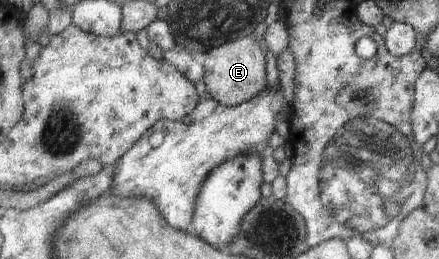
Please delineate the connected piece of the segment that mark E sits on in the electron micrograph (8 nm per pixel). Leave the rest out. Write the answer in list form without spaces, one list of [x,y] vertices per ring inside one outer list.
[[[253,35],[209,49],[204,62],[204,82],[210,95],[221,104],[236,107],[249,102],[268,87],[265,48]]]

